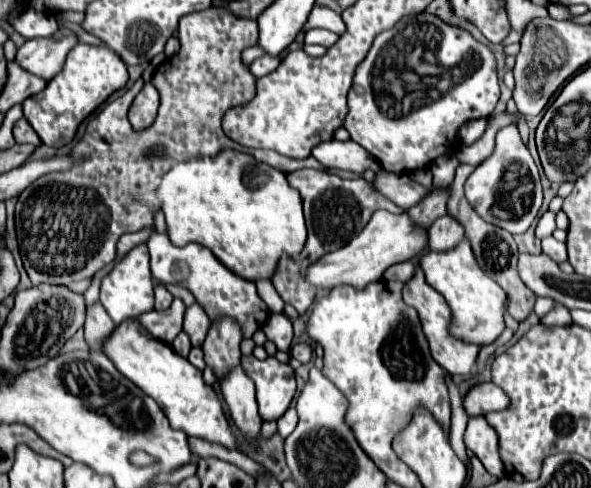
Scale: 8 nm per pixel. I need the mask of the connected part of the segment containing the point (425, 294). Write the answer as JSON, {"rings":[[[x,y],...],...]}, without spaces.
{"rings":[[[418,267],[416,273],[412,275],[412,279],[408,279],[404,283],[404,289],[402,289],[402,297],[404,297],[404,303],[414,307],[420,315],[420,323],[422,323],[422,331],[428,339],[428,345],[430,345],[430,353],[432,353],[432,359],[442,367],[446,369],[450,375],[470,375],[472,373],[472,367],[474,367],[474,361],[478,357],[478,345],[466,345],[462,343],[460,339],[454,339],[450,333],[448,333],[448,325],[450,325],[450,309],[444,301],[444,297],[426,283],[424,279],[424,273],[422,269]]]}

